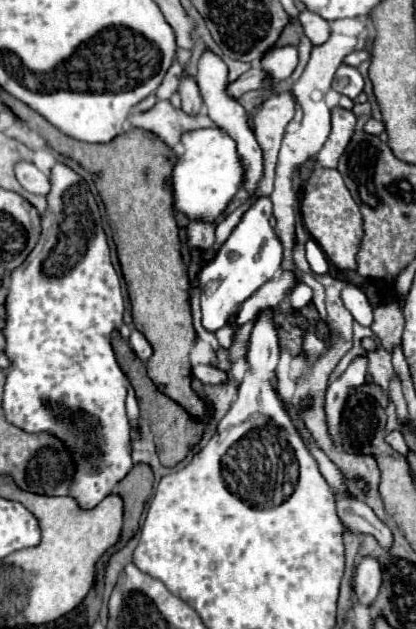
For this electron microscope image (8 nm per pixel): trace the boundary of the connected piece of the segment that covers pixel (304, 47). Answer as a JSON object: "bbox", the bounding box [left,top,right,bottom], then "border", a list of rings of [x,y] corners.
{"bbox":[292,36,312,80],"border":[[[302,36],[302,40],[300,40],[300,46],[298,46],[300,62],[298,62],[298,66],[296,66],[294,74],[292,74],[292,80],[296,80],[296,78],[298,78],[298,72],[302,72],[302,70],[304,70],[306,62],[308,62],[308,58],[310,58],[310,50],[312,50],[312,44],[310,44],[310,40],[308,40],[306,36]]]}

